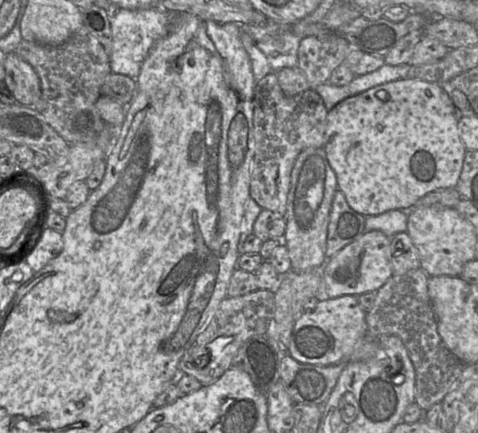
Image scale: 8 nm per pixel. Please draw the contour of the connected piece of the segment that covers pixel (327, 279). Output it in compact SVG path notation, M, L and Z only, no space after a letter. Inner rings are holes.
M373 230L365 232L358 240L328 258L323 269L326 296L337 298L377 292L393 276L390 244L391 237L379 230Z

